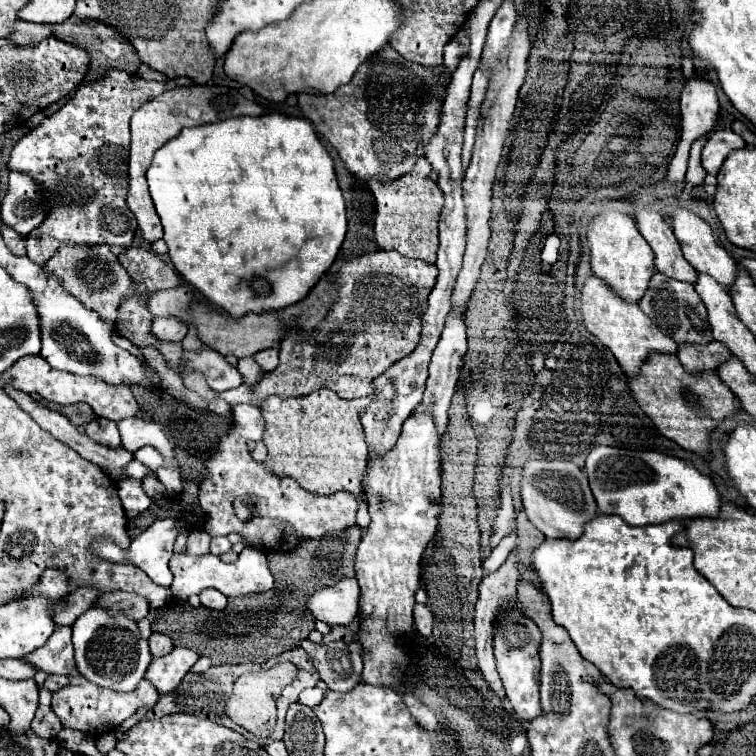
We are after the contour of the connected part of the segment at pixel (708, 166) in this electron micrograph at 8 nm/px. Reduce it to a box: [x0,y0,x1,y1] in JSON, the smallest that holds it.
[702,128,746,174]

